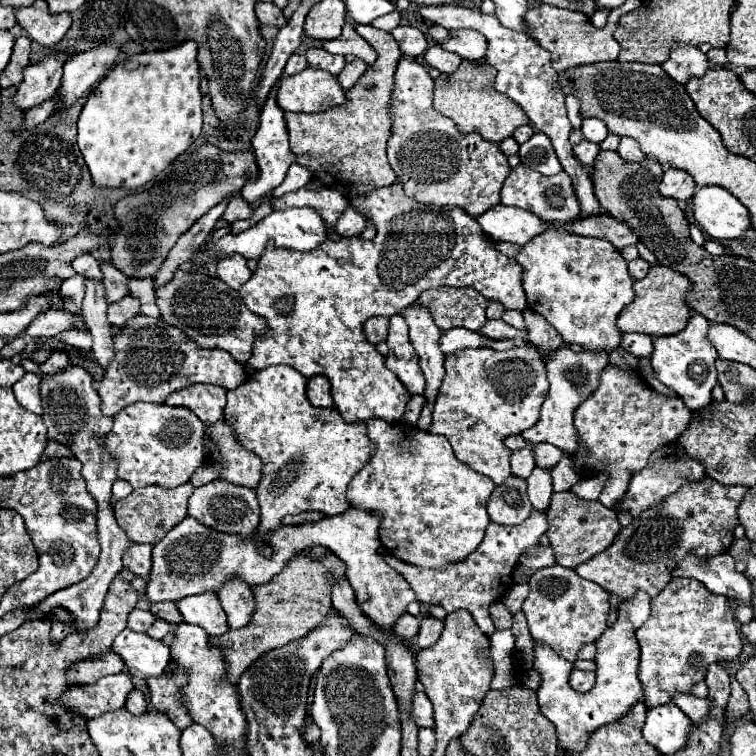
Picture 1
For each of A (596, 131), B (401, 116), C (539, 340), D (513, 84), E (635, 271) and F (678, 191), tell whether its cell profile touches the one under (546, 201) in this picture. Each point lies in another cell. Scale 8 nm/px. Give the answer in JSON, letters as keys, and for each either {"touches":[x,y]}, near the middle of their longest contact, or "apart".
{"A":"apart","B":{"touches":[502,185]},"C":"apart","D":{"touches":[574,191]},"E":"apart","F":"apart"}

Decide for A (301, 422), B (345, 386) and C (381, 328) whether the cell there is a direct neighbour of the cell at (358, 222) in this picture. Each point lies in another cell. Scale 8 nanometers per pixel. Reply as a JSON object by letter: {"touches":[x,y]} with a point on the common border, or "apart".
{"A":"apart","B":{"touches":[357,211]},"C":"apart"}

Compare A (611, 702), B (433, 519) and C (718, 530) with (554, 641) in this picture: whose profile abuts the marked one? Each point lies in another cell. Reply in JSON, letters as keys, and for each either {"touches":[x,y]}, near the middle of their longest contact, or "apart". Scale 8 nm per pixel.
{"A":{"touches":[556,652]},"B":"apart","C":{"touches":[592,580]}}

